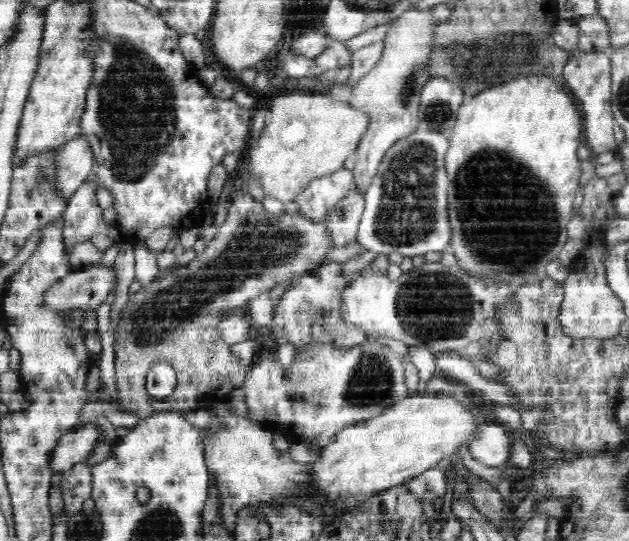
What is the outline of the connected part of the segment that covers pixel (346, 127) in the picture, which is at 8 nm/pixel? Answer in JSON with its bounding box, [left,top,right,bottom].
[250,90,369,205]

